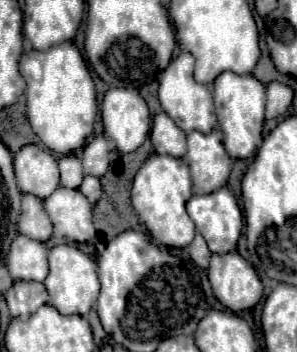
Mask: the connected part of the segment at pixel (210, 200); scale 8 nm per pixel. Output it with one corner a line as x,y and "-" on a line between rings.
227,186
211,194
191,196
187,212
195,222
197,232
205,236
211,252
227,254
237,250
237,240
243,230
243,214

